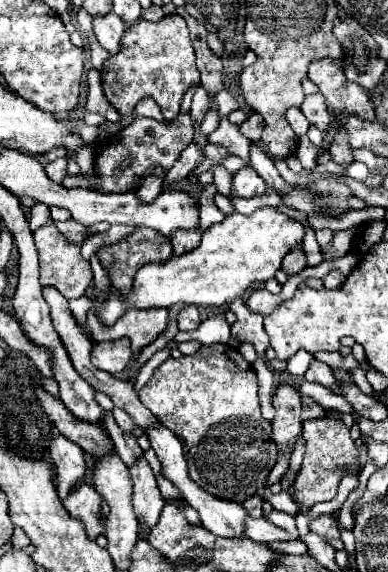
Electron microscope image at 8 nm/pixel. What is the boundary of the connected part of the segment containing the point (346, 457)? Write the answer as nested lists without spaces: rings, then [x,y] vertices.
[[[318,418],[318,420],[306,420],[302,424],[302,436],[306,440],[306,454],[302,462],[302,470],[294,482],[296,490],[296,502],[302,506],[302,514],[308,514],[308,510],[322,500],[332,500],[336,496],[338,484],[344,476],[340,470],[344,464],[366,464],[366,448],[356,446],[356,442],[350,438],[350,430],[344,426],[342,420],[332,418]]]

